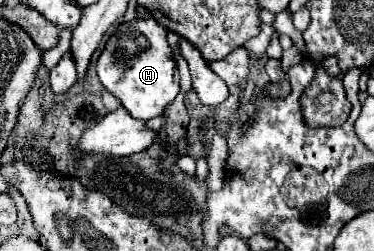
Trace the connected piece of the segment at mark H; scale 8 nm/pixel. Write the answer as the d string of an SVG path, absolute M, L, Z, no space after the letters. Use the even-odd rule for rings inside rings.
M153 17L121 23L109 37L97 61L97 75L107 91L111 91L121 105L141 121L159 117L163 109L179 93L179 71L171 47L167 43L167 29Z

